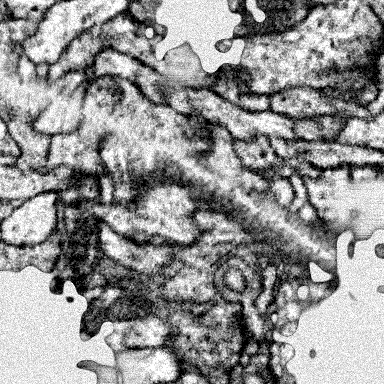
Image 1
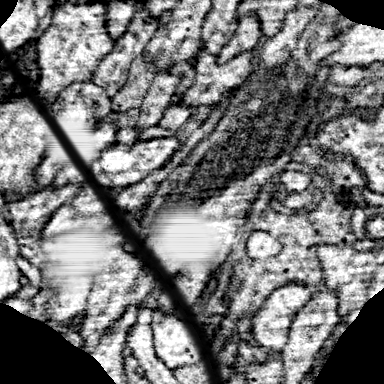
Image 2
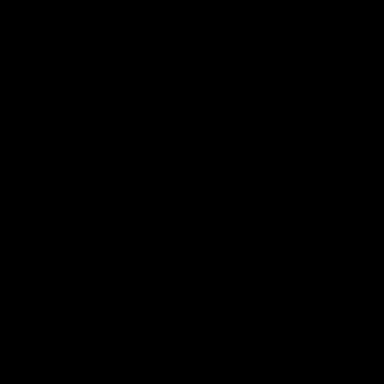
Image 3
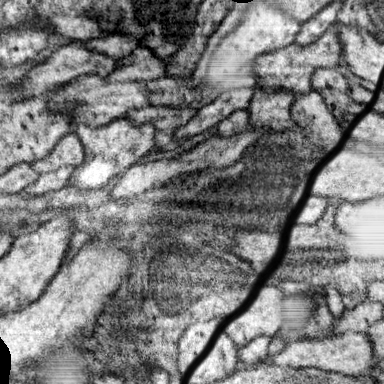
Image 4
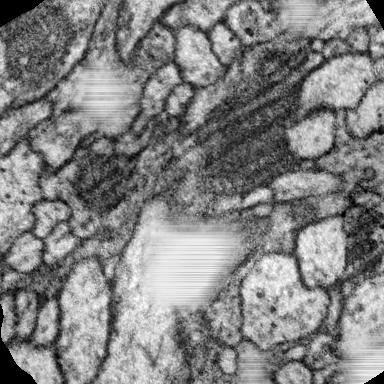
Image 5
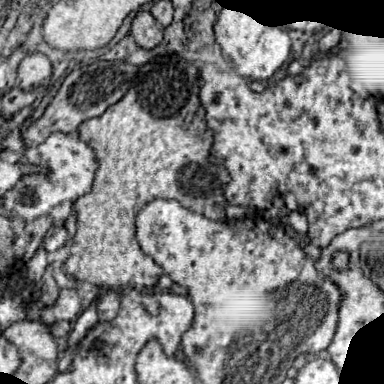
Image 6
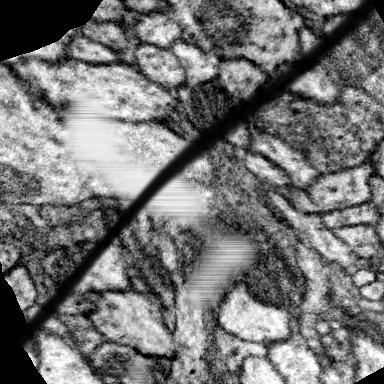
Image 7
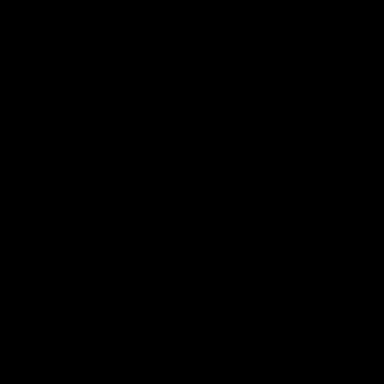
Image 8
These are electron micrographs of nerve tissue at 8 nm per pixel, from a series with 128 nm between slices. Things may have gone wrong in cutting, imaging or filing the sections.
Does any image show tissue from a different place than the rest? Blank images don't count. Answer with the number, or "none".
6

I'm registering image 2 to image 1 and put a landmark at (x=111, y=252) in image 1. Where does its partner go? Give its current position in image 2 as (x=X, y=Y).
(x=199, y=295)

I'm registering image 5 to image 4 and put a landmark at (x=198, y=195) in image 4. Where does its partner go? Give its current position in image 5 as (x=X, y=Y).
(x=188, y=187)

